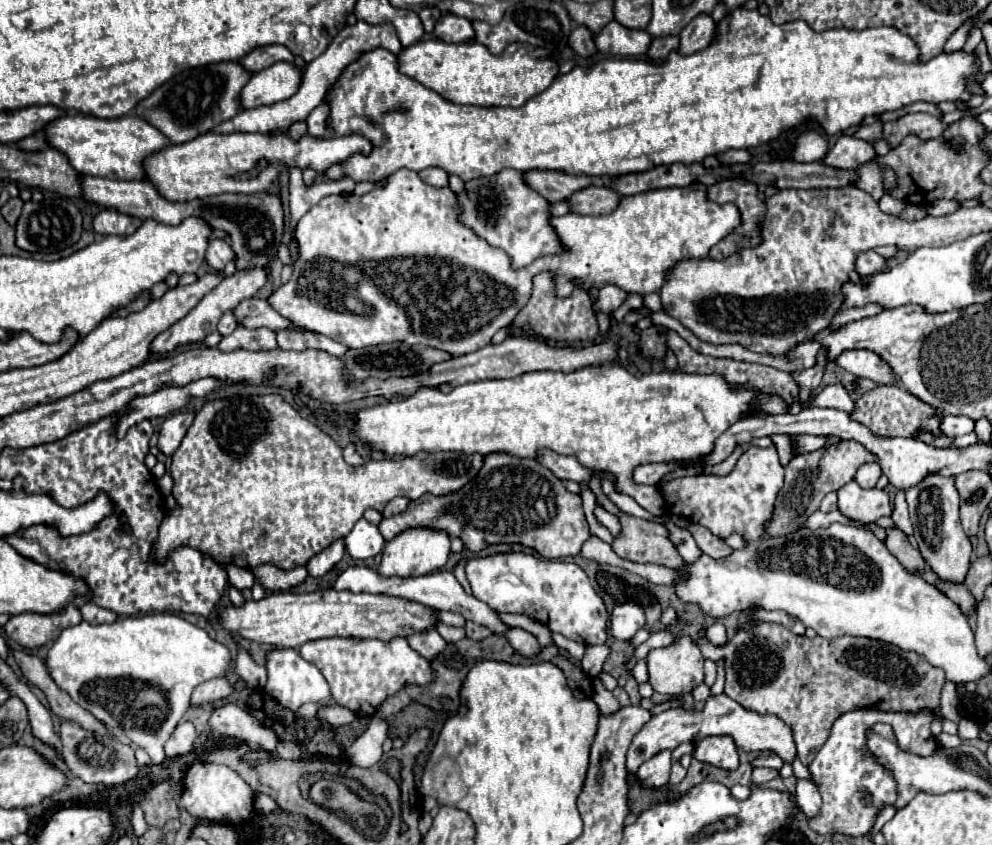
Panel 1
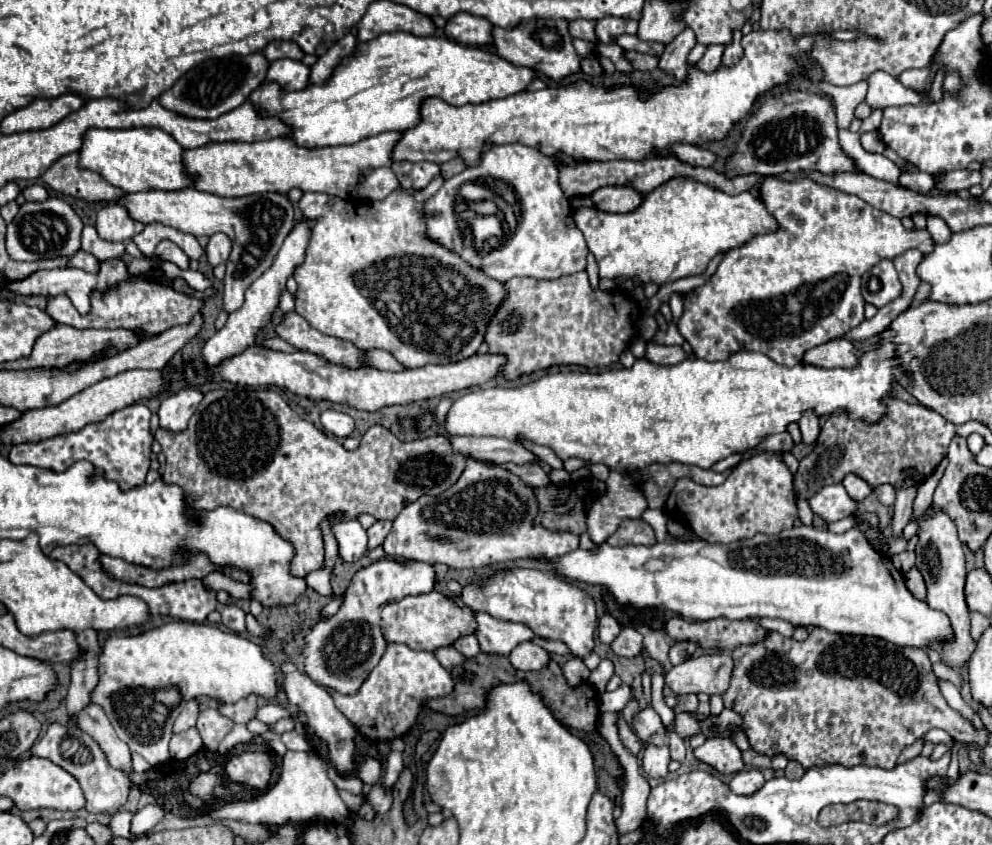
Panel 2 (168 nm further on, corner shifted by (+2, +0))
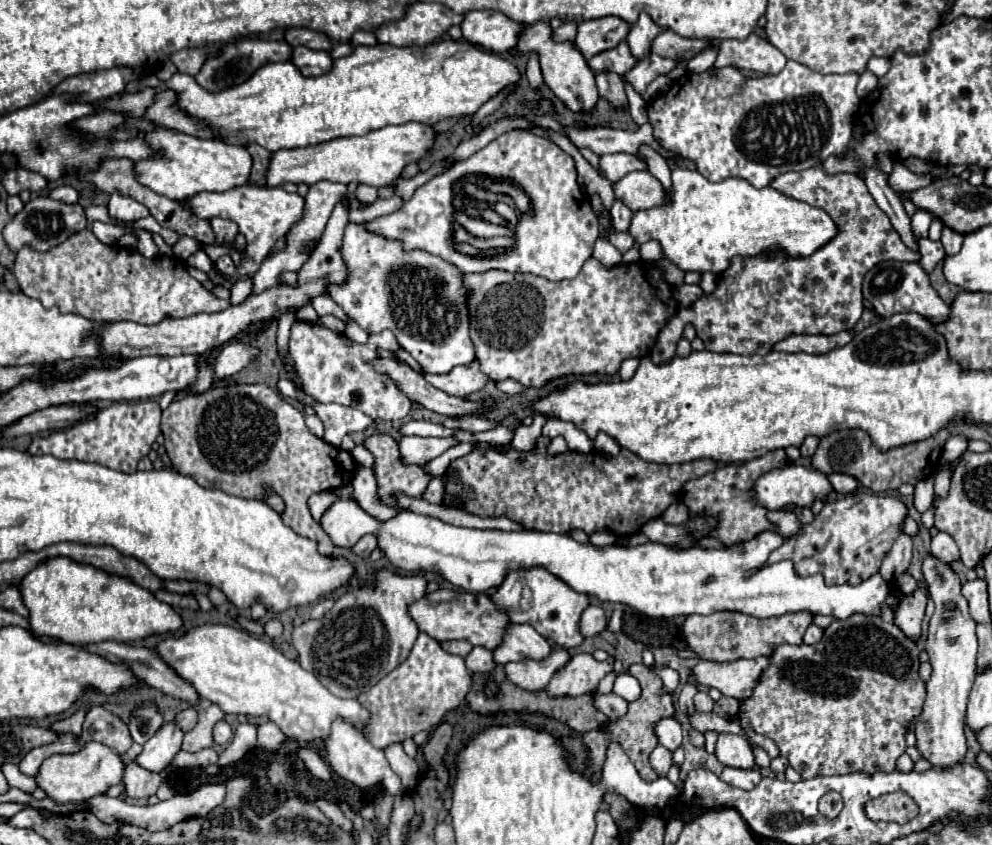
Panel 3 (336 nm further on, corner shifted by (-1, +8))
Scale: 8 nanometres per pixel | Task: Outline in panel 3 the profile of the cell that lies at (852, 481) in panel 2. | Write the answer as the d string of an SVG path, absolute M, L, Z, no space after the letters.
M832 473L832 475L828 475L828 481L830 481L832 489L834 489L836 493L842 493L842 495L856 493L856 489L858 489L858 483L856 483L856 479L852 479L850 475Z

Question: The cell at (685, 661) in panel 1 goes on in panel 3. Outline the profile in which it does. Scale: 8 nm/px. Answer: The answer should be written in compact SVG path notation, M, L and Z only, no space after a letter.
M768 657L738 659L732 663L708 663L700 661L694 667L694 677L706 687L716 687L722 695L734 699L748 699L760 679L760 673L768 667Z

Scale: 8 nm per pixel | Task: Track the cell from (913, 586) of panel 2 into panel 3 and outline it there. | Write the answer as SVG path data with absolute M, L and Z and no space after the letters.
M920 583L918 591L912 595L904 595L902 603L898 605L894 613L894 623L902 633L912 639L916 645L920 643L922 637L922 619L924 619L924 609L926 609L926 587Z

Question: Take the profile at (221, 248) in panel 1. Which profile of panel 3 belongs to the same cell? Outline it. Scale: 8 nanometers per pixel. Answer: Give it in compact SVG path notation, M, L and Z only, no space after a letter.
M214 217L212 219L212 229L216 233L216 241L220 245L228 245L236 235L238 235L238 227L234 221L230 219L222 219L222 217Z

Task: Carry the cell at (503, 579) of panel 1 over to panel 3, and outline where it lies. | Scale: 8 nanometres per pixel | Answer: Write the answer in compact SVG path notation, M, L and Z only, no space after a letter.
M542 567L520 569L520 571L508 573L506 581L496 591L492 601L500 609L508 611L512 623L526 623L526 625L534 627L542 637L554 641L556 645L560 645L564 649L578 647L584 641L584 637L578 633L578 621L580 621L582 611L590 603L588 595L572 591L564 581L560 581L558 577L554 577L552 573L548 573Z

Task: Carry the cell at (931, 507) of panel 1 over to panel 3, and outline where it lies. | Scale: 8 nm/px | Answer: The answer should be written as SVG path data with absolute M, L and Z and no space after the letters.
M928 555L922 563L922 573L928 583L930 599L934 601L934 615L928 621L928 639L924 641L924 651L928 653L928 663L932 665L932 675L926 681L926 699L920 715L914 719L916 749L922 759L930 761L932 767L944 769L964 761L966 737L964 737L964 715L968 695L974 683L976 667L976 621L968 611L968 601L960 593L958 575L934 555Z

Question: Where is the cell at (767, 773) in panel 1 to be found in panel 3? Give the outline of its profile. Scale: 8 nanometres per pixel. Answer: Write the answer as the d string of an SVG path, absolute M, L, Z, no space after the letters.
M724 767L720 779L732 787L738 787L738 789L752 789L760 783L762 775L760 771L754 767L754 769L736 769L736 767Z

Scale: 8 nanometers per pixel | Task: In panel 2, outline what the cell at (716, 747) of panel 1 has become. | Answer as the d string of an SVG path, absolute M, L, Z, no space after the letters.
M711 737L695 749L695 757L719 773L737 773L743 769L741 751L729 737Z

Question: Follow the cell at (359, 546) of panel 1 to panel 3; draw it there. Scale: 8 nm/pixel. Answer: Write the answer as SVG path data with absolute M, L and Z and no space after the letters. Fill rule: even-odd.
M336 499L326 513L320 519L320 527L326 531L326 535L332 539L336 547L352 547L358 543L360 537L374 534L378 539L378 547L383 551L390 563L396 569L405 571L432 571L438 573L442 579L450 581L456 587L462 587L470 593L482 593L492 587L500 587L508 571L518 569L532 569L532 567L544 567L558 579L562 579L568 587L572 587L578 593L594 595L598 601L610 601L610 603L626 603L628 607L648 615L648 617L678 617L678 615L708 615L714 611L740 611L748 613L752 617L776 617L784 613L796 613L796 611L810 611L814 615L832 615L836 619L848 619L848 615L854 613L866 613L866 615L880 615L882 603L890 595L888 583L880 577L880 573L872 575L872 579L852 587L852 585L826 585L822 581L822 575L808 575L800 577L794 571L792 561L780 561L774 565L764 567L768 555L784 543L784 537L780 537L774 531L762 531L752 541L744 541L738 545L732 545L728 549L702 549L692 547L688 551L676 551L670 547L664 547L660 543L644 543L638 547L620 547L620 545L608 545L608 547L594 547L590 543L582 545L574 541L570 535L558 535L558 533L542 533L542 531L480 531L480 529L466 529L456 527L450 523L444 523L434 517L418 515L412 511L403 511L387 521L378 521L372 515L368 515L354 499ZM748 569L758 569L754 575L746 577ZM708 577L714 577L714 581L706 583Z

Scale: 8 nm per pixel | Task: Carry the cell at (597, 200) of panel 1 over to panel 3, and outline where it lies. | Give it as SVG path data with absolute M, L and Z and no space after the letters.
M648 171L628 173L624 179L614 183L614 195L632 211L660 207L666 201L662 183Z

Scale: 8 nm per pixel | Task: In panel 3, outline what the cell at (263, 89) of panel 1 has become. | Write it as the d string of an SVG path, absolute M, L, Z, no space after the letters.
M296 47L294 55L292 55L292 63L296 63L296 67L302 71L302 75L306 77L318 77L324 75L332 69L332 57L326 51L314 51L308 47Z

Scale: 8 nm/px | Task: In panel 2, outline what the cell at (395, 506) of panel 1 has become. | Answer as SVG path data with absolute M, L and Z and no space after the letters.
M375 521L369 529L367 529L367 535L369 535L369 549L377 547L383 543L383 539L387 537L387 533L391 531L391 525L393 521Z

